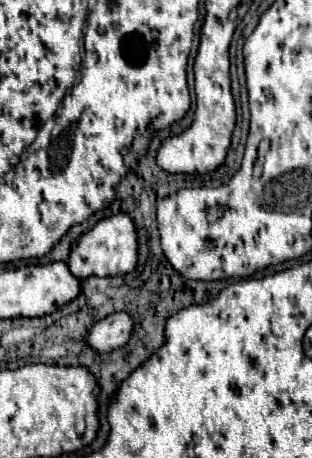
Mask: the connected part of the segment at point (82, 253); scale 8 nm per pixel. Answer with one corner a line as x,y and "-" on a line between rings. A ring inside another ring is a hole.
120,212
110,218
102,218
94,228
90,228
86,234
80,236
80,240
70,250
68,268
80,280
86,280
90,276
122,276
134,270
138,260
136,248
138,240
136,240
134,222
128,214

